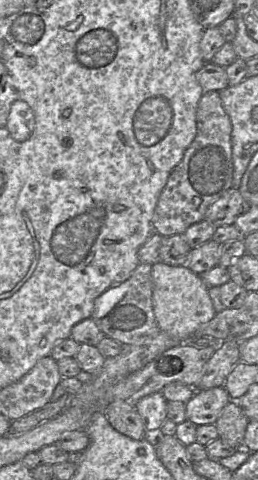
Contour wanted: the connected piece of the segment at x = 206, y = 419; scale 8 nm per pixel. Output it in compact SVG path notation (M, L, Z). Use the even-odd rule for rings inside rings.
M224 386L195 390L191 399L185 404L186 419L196 426L215 425L229 402L230 397Z

